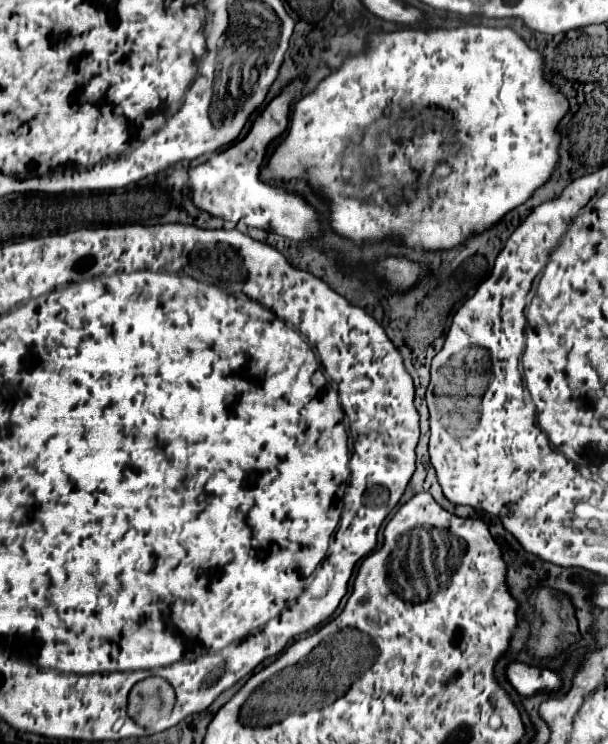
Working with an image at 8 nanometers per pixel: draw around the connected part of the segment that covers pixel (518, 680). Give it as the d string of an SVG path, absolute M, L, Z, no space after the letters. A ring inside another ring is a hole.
M510 663L506 669L508 683L518 691L522 697L538 695L538 693L552 693L560 687L560 677L544 667L532 667L526 663Z

